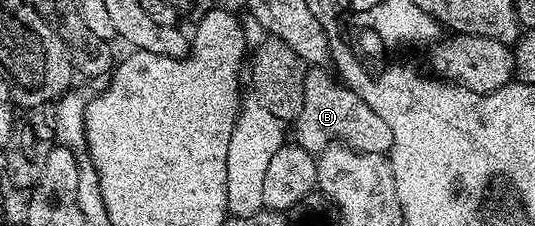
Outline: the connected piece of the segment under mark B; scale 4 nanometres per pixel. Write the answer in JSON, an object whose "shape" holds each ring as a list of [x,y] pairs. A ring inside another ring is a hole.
{"shape":[[[309,68],[302,84],[302,112],[294,120],[296,126],[295,145],[301,146],[310,155],[318,156],[333,144],[349,146],[359,154],[387,155],[392,148],[390,124],[335,77],[333,79],[324,68]]]}

